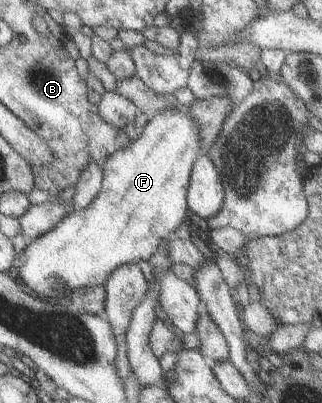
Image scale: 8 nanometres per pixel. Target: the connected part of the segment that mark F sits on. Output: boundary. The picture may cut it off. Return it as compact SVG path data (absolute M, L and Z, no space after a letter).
M176 105L148 118L138 137L123 149L106 158L101 167L101 188L92 203L81 210L66 214L50 231L33 239L24 249L24 262L17 267L20 281L40 297L68 297L71 291L97 286L118 266L147 261L159 246L186 218L186 188L189 173L198 155L202 155L197 127L187 116L187 109Z

